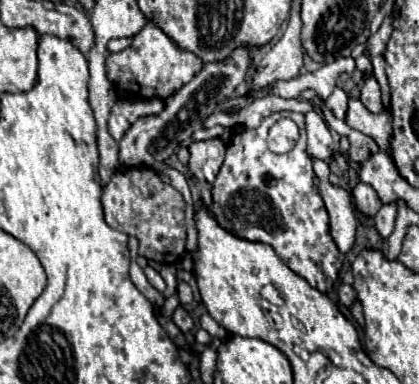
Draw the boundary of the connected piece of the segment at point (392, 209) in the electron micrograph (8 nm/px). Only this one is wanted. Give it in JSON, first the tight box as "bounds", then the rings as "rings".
{"bounds":[374,205,396,239],"rings":[[[382,205],[382,209],[376,213],[374,223],[376,223],[376,231],[380,233],[382,239],[388,239],[390,233],[394,231],[394,219],[396,219],[396,205]]]}

